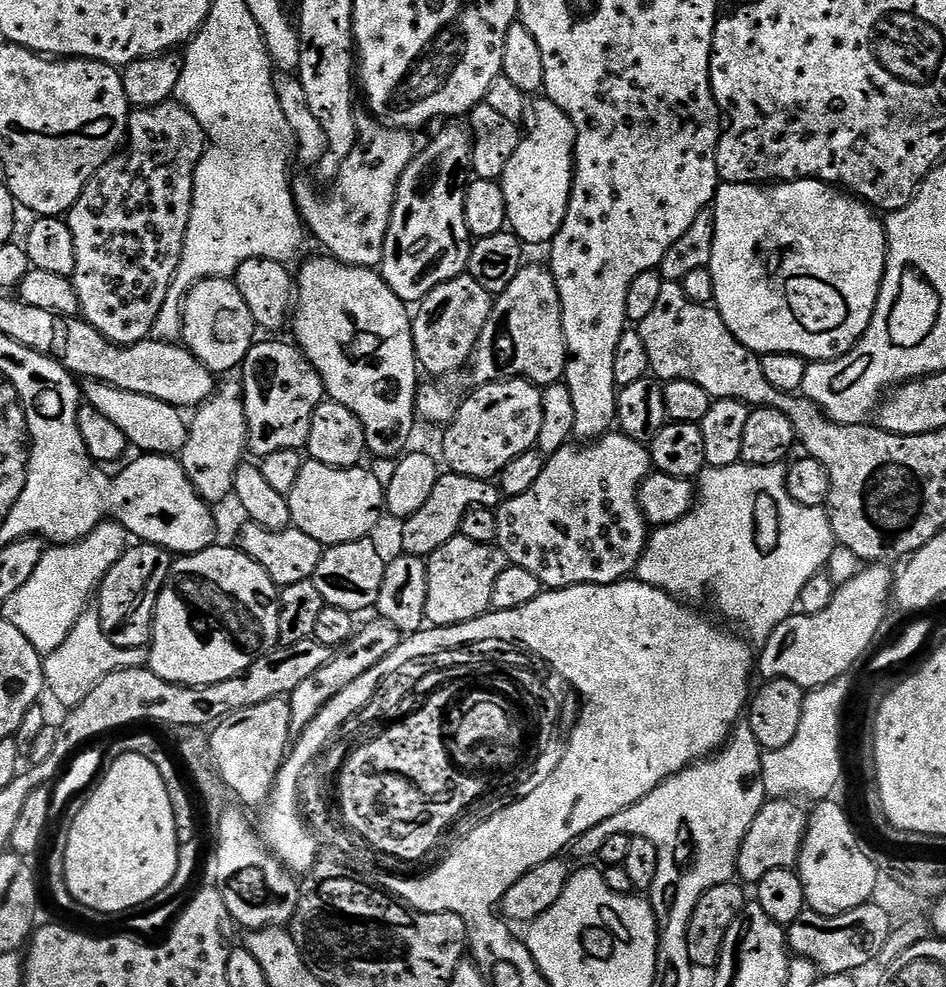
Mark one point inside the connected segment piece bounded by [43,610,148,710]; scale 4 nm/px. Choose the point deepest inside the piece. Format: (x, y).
(86, 656)

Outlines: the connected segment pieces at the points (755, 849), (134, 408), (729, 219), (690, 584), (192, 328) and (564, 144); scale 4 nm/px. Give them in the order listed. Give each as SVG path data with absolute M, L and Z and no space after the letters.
M772 798L762 806L762 810L758 810L754 822L750 822L750 830L746 830L746 838L736 859L736 876L745 885L755 886L761 878L770 874L770 870L795 869L804 831L808 829L808 812L800 804L803 803L796 798Z
M97 380L87 381L83 385L82 396L86 403L94 406L94 410L98 410L105 418L110 418L110 422L114 422L114 426L118 426L118 430L126 434L133 449L141 448L156 456L179 454L184 449L189 421L185 413L173 404L167 404L158 398L146 398L146 394L130 394L130 390L118 390Z
M789 180L772 182L767 186L721 183L716 190L714 211L714 254L707 269L714 278L714 307L737 342L757 354L785 352L801 356L806 362L815 362L842 358L862 338L862 334L866 334L870 318L874 314L874 306L878 302L888 257L888 236L884 233L884 220L876 217L879 215L869 205L845 194L839 187L824 183L823 180Z
M731 464L725 468L705 467L704 471L698 477L698 487L696 490L696 502L691 510L678 522L673 524L663 524L661 528L655 529L649 535L648 544L644 548L642 558L638 562L634 576L641 580L643 584L649 584L655 588L662 589L663 592L669 592L671 596L676 597L681 602L687 602L692 606L701 606L705 604L708 608L713 608L720 616L725 616L729 620L729 625L735 626L753 645L762 646L774 634L776 627L797 611L800 603L800 595L805 588L807 580L814 578L814 574L825 571L828 559L833 550L836 549L836 536L833 534L832 523L829 522L827 511L824 508L803 507L794 498L790 498L790 490L786 486L788 477L784 464L767 464L766 466L754 466L753 464Z
M228 278L203 280L188 291L188 297L184 300L182 330L183 347L214 374L228 372L231 368L239 369L258 332L250 306L246 306L246 298L238 294L238 286Z
M529 99L524 105L520 145L518 150L514 150L514 158L510 158L510 162L506 162L506 170L502 177L506 214L508 215L507 227L525 245L544 244L544 246L548 246L558 234L558 230L566 218L566 210L570 202L575 150L576 131L567 114L558 106L554 106L554 102L550 99Z

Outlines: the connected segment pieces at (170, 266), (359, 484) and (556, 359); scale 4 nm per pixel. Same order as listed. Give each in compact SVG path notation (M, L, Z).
M178 102L159 104L153 108L135 109L128 117L128 134L122 151L113 156L107 164L103 164L92 175L90 182L82 190L78 202L74 202L74 206L66 213L70 234L74 234L76 261L74 262L74 274L70 279L80 303L80 316L90 326L94 326L94 330L98 330L98 334L102 334L110 342L137 344L151 337L154 318L158 318L158 310L162 310L162 302L166 302L170 282L174 278L174 274L178 270L178 262L182 258L184 239L186 238L186 230L190 222L190 210L192 209L192 179L205 147L204 131L202 126L198 126L198 118L194 118L194 114L190 114L190 110L186 110Z
M311 458L298 470L298 482L287 497L294 527L325 546L371 537L385 511L384 488L367 467L335 468Z
M525 263L514 282L495 297L490 318L482 326L482 334L478 334L476 349L472 352L472 373L468 380L472 386L509 378L528 380L537 386L558 384L563 381L567 361L558 286L547 267Z

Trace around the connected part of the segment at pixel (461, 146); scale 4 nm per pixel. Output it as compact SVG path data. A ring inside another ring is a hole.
M459 123L449 124L452 125L442 129L421 152L419 149L413 155L412 161L406 166L406 170L400 175L400 181L396 184L392 217L384 243L382 275L390 290L394 290L394 294L398 294L398 298L405 302L424 300L438 286L465 275L468 271L473 241L468 235L466 226L464 190L470 183L472 138L463 127L460 129L456 125Z

